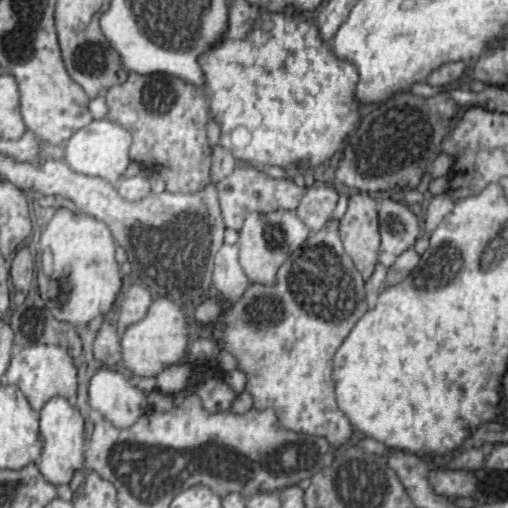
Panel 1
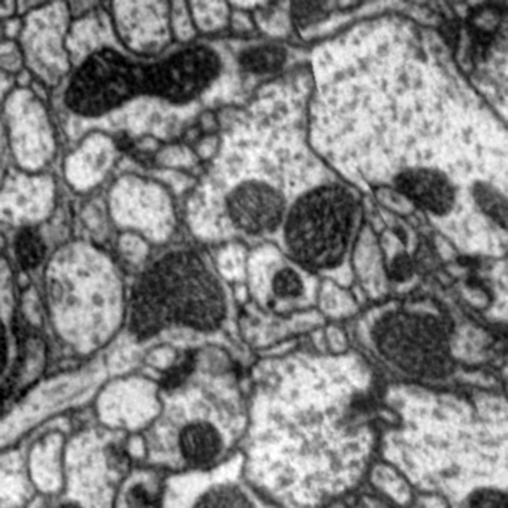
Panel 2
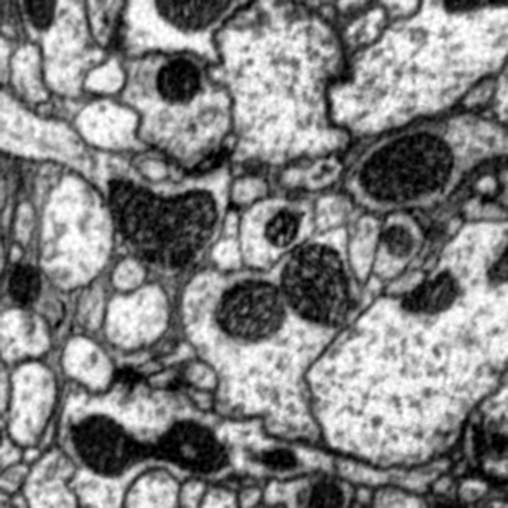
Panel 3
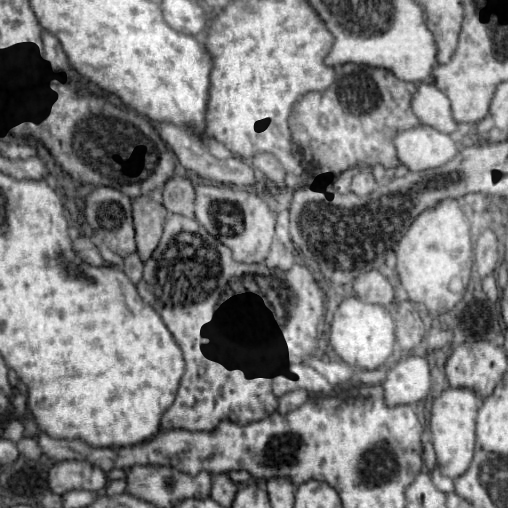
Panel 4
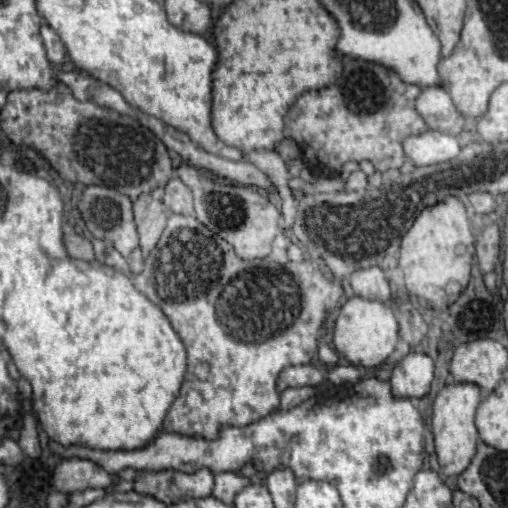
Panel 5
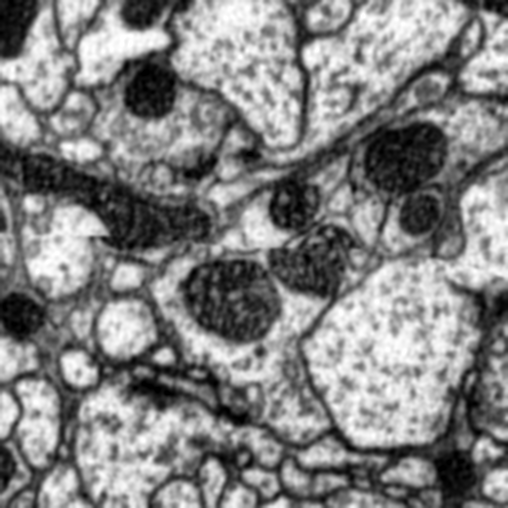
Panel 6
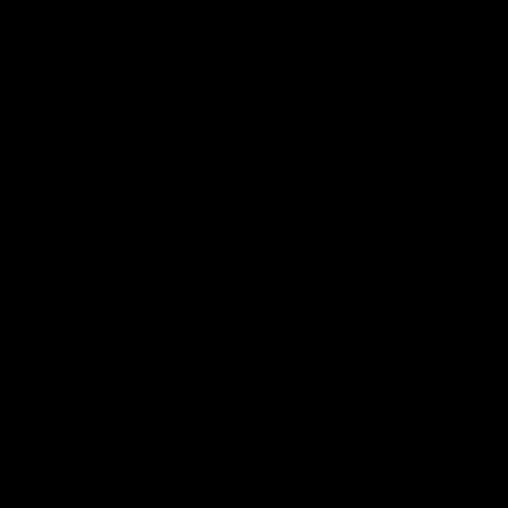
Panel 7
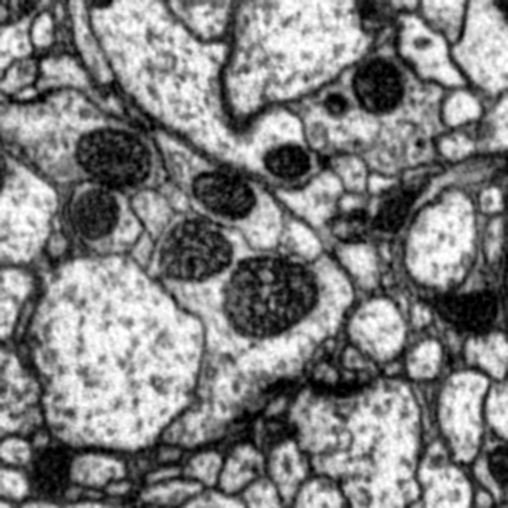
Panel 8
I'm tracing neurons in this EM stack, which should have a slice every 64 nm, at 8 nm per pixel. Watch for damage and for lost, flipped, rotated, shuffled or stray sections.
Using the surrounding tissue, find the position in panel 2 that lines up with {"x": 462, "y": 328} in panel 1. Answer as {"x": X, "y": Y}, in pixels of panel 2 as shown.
{"x": 436, "y": 124}

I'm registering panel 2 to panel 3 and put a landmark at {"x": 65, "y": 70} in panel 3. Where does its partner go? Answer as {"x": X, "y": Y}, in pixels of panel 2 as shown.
{"x": 85, "y": 462}

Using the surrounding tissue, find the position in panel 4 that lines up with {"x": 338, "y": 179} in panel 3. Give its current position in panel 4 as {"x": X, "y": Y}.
{"x": 181, "y": 167}

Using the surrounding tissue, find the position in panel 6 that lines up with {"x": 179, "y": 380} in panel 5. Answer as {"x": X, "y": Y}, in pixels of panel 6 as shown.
{"x": 316, "y": 378}

